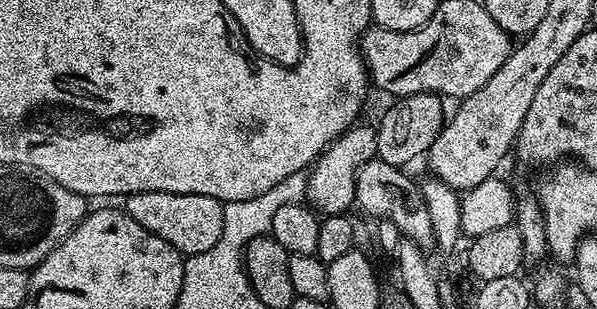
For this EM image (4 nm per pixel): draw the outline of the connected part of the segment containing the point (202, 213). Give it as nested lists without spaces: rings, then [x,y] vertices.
[[[142,190],[138,194],[123,197],[123,211],[127,212],[142,230],[150,230],[150,234],[158,234],[162,242],[170,242],[185,257],[202,254],[202,250],[210,250],[218,238],[222,238],[224,229],[224,204],[214,198],[206,198],[206,194],[174,194],[166,190]]]

